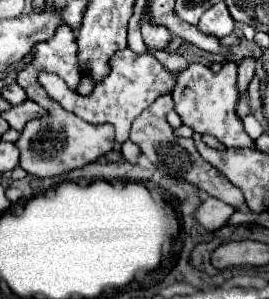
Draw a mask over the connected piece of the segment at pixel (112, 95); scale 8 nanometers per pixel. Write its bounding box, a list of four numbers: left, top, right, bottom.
[38,48,176,144]

